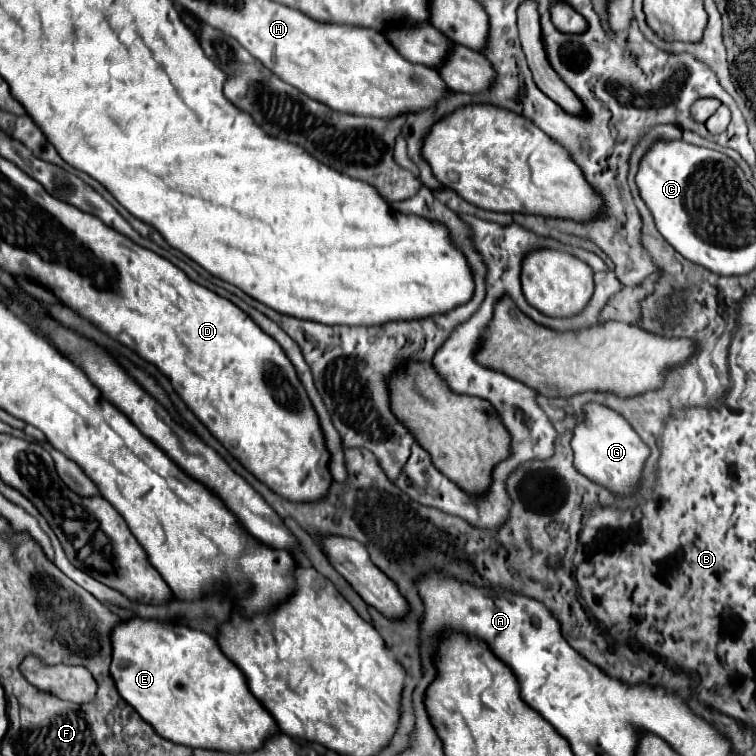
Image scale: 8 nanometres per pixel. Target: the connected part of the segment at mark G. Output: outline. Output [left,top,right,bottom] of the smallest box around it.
[570,401,650,495]

